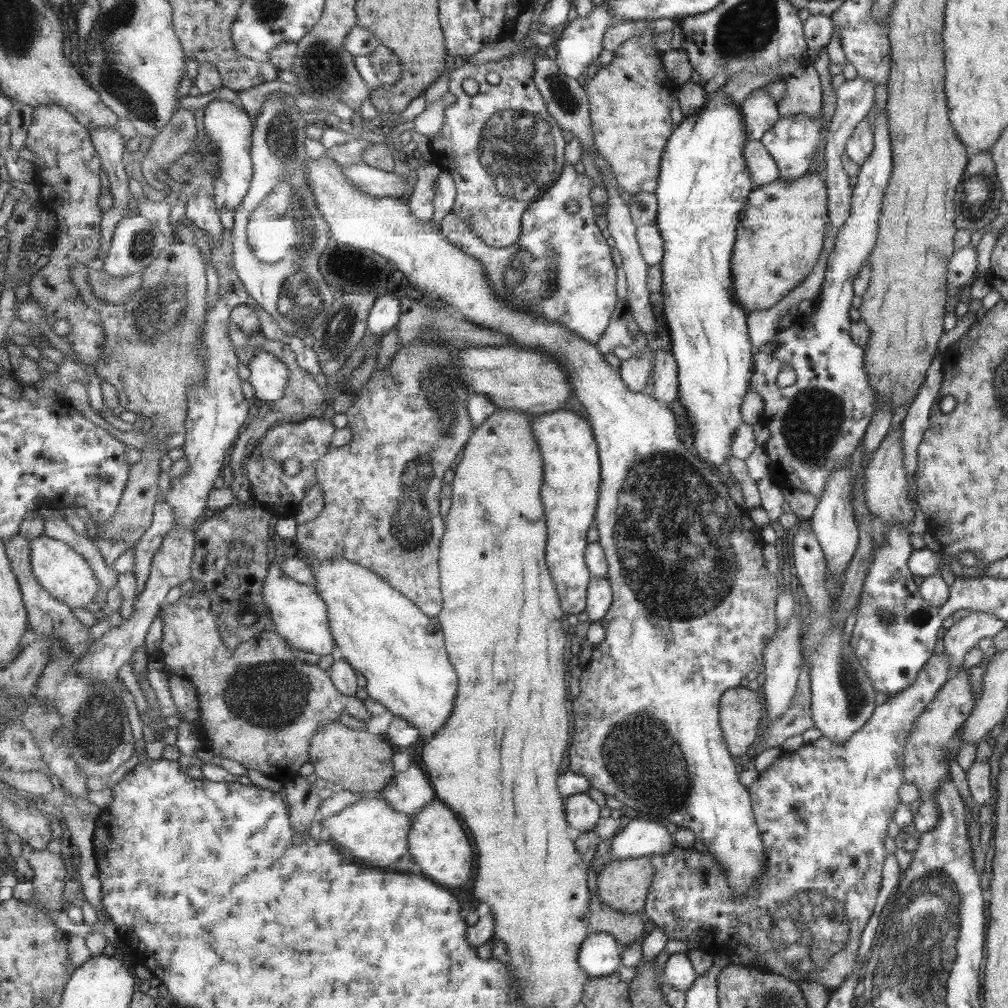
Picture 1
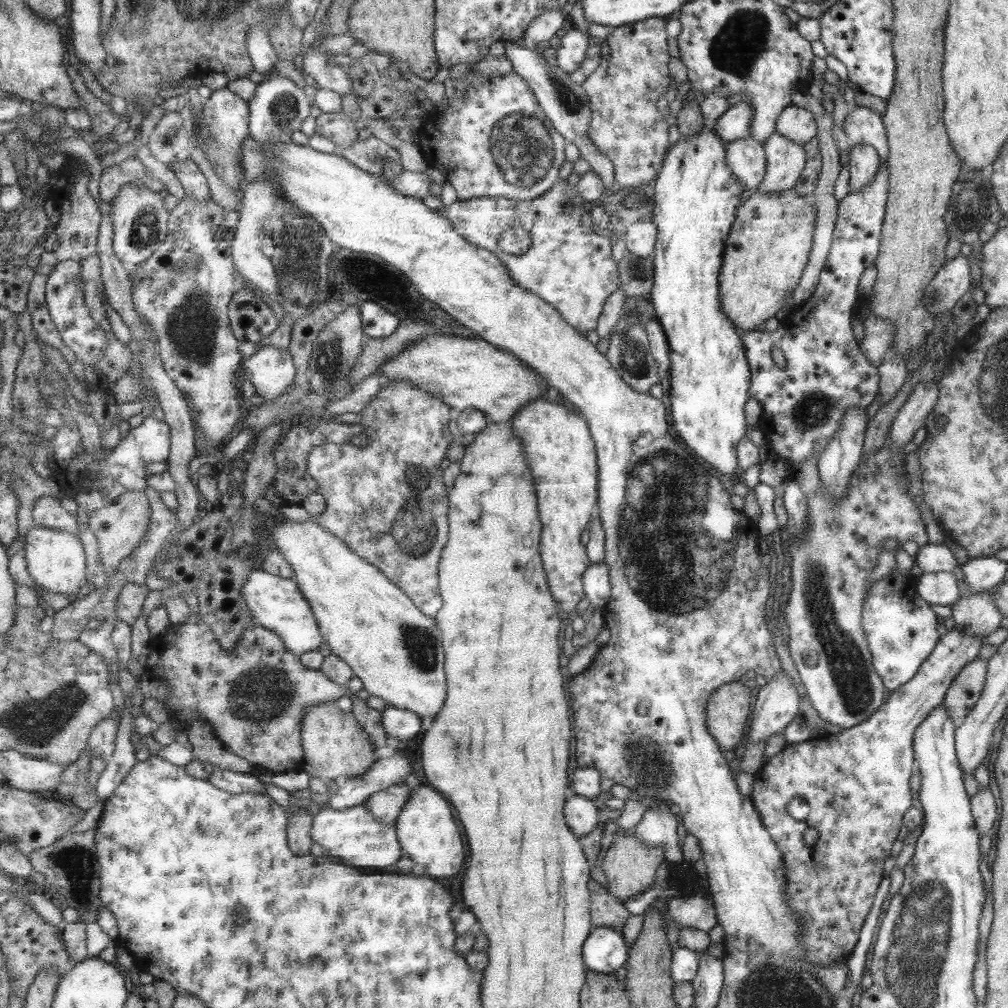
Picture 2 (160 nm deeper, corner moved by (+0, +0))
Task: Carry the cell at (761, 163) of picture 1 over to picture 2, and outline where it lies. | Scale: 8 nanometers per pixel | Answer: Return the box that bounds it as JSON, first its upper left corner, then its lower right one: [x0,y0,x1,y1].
[724,136,765,192]

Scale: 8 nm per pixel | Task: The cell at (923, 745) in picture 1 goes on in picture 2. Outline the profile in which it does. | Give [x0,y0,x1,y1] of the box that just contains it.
[943,658,987,718]

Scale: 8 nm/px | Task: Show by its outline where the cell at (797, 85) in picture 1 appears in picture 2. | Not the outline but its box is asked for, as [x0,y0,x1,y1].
[775,105,816,147]

